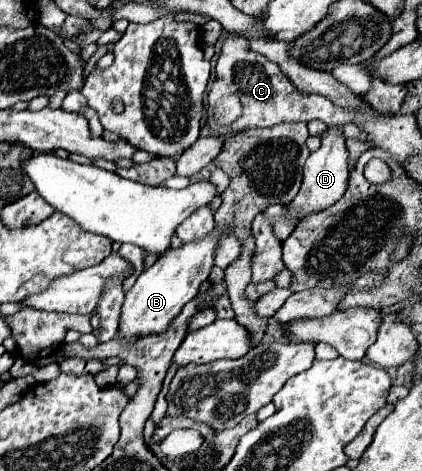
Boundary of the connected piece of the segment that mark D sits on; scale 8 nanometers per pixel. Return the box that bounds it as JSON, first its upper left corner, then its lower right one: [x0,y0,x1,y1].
[285,127,349,223]

